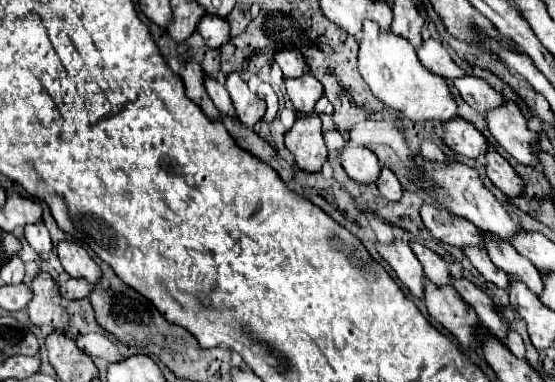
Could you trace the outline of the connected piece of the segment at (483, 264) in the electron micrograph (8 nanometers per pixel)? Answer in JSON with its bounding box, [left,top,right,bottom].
[464,248,510,290]

